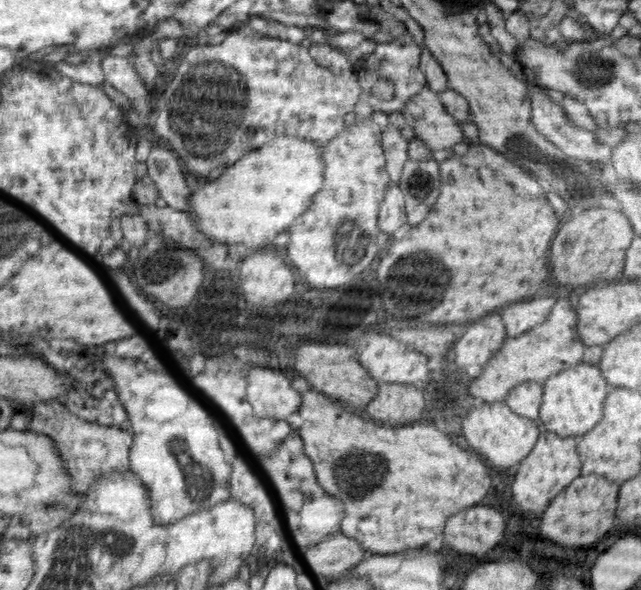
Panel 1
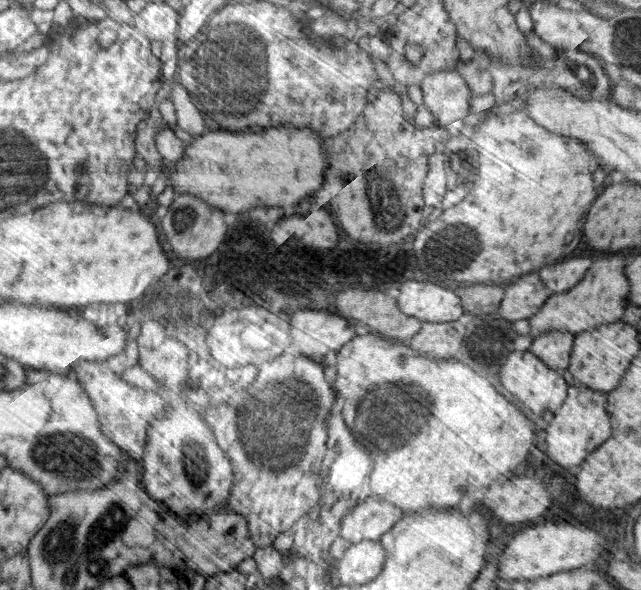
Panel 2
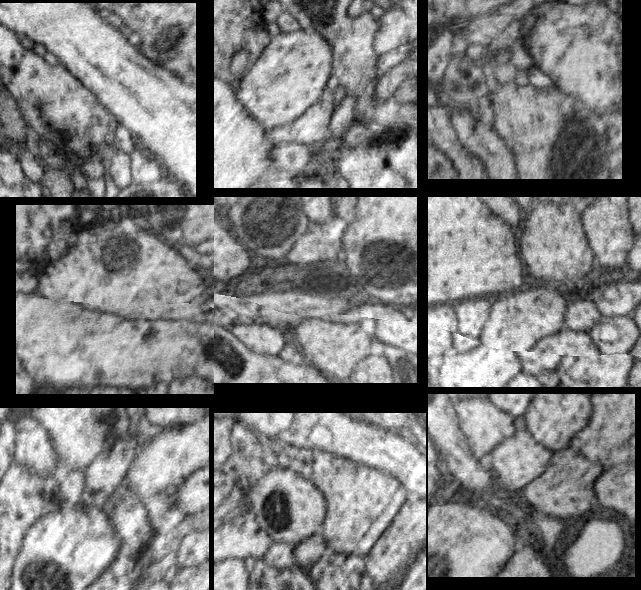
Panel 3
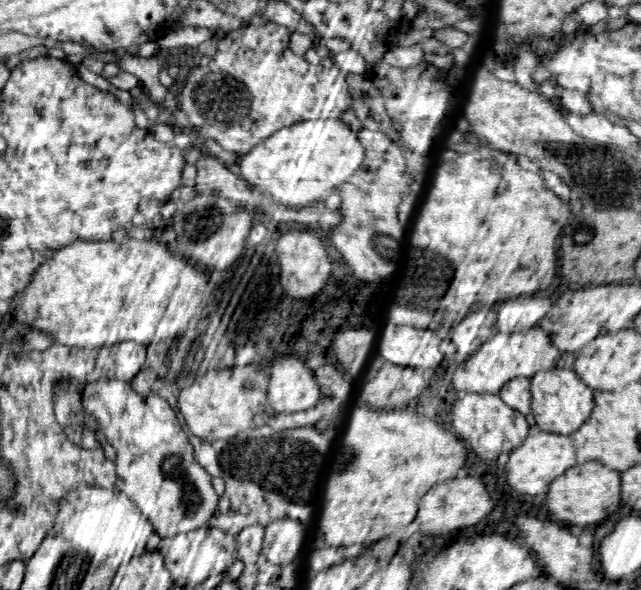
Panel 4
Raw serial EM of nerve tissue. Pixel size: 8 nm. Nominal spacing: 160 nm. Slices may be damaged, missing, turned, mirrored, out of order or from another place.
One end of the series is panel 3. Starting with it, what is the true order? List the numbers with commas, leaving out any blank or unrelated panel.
3, 4, 1, 2

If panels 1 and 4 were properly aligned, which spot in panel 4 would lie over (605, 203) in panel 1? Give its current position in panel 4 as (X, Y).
(611, 192)

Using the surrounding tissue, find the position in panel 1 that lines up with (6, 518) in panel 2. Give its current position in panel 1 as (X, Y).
(3, 577)

